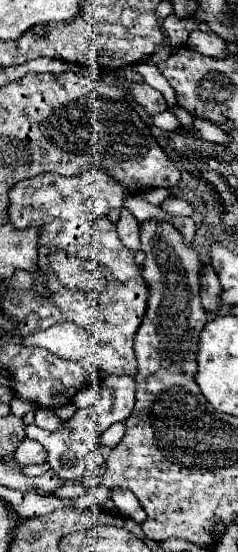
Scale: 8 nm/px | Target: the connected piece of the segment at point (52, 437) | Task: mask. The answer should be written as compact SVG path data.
M106 376L104 384L102 384L102 396L100 400L92 406L92 408L84 408L78 410L70 420L66 420L64 428L58 432L48 432L38 428L36 424L28 424L26 426L26 438L40 442L46 452L48 452L48 463L52 466L52 470L58 472L60 478L70 480L70 478L78 478L84 472L84 464L86 464L86 456L94 450L100 448L100 434L114 422L124 420L126 416L130 416L132 408L134 408L134 376Z

